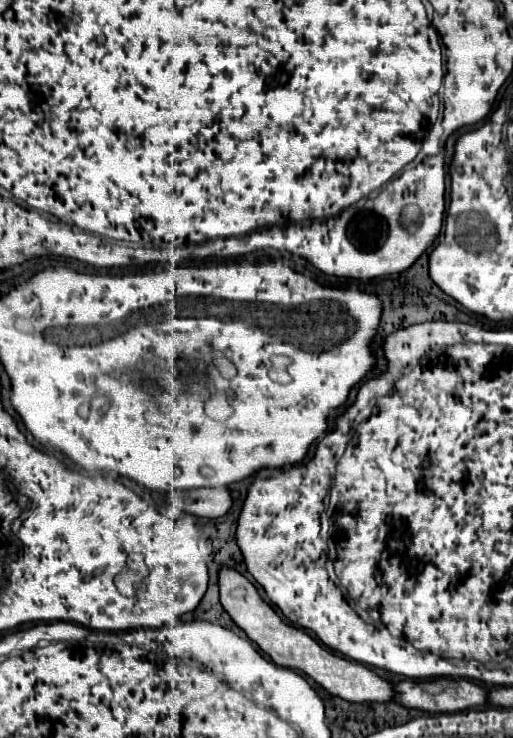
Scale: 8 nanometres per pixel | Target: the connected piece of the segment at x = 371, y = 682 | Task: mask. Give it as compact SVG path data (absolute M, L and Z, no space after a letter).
M221 569L219 573L219 591L221 591L221 605L231 615L231 619L247 633L247 637L257 643L271 659L273 663L289 669L297 669L305 675L309 675L313 681L317 681L321 687L325 687L331 695L337 695L345 701L353 703L391 703L393 701L393 683L379 677L375 671L367 669L365 665L359 665L351 659L345 659L331 649L319 645L313 637L309 637L303 629L291 627L285 623L269 603L265 603L257 589L237 571L233 569Z

